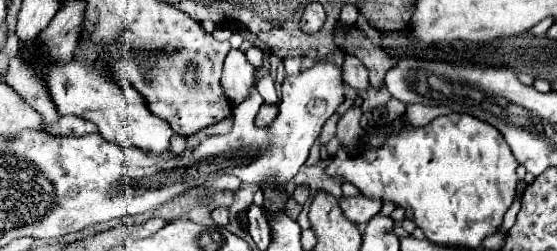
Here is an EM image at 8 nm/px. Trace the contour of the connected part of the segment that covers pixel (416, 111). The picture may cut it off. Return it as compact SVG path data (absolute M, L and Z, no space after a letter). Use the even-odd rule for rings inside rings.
M409 104L405 110L405 118L407 122L415 124L415 126L425 126L427 122L431 122L433 118L441 116L441 114L449 114L451 110L447 106L423 106L423 104Z

